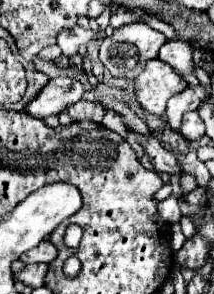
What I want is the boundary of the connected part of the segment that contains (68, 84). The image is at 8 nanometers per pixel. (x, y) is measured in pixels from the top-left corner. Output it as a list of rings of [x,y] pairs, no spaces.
[[[54,78],[50,80],[40,96],[36,96],[24,112],[28,112],[34,118],[48,118],[48,116],[60,116],[64,110],[68,110],[72,104],[80,102],[84,96],[82,84],[72,78]]]

